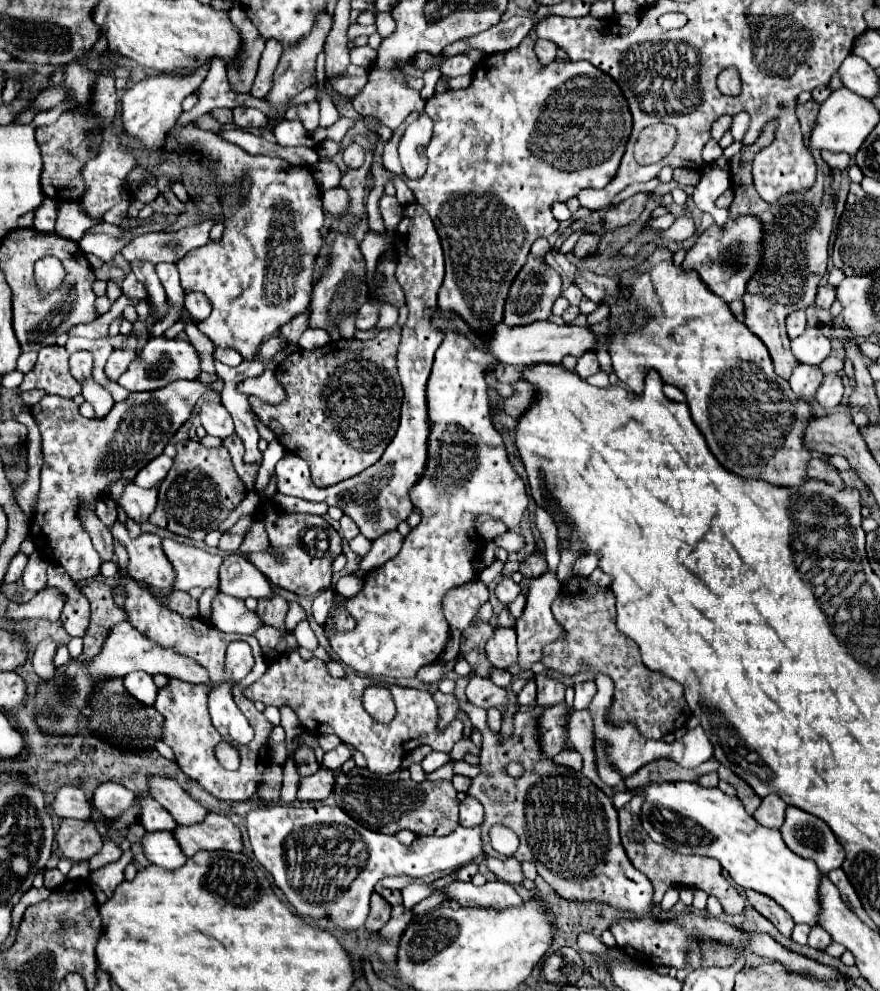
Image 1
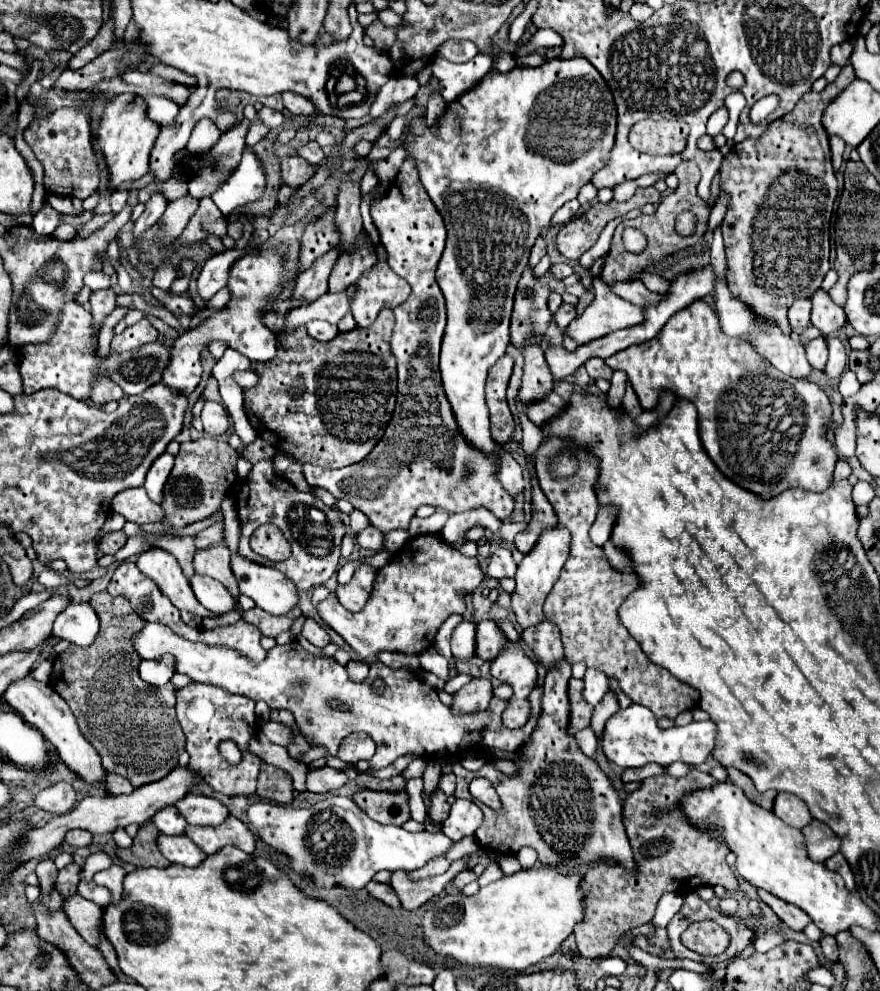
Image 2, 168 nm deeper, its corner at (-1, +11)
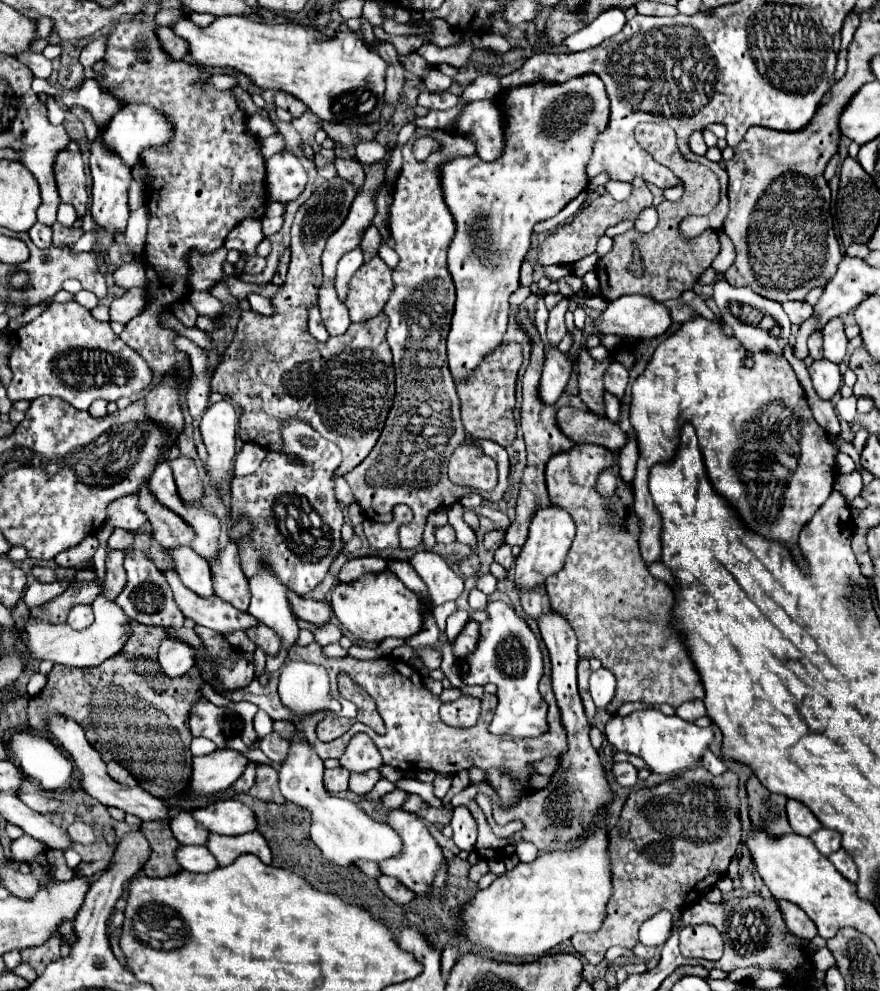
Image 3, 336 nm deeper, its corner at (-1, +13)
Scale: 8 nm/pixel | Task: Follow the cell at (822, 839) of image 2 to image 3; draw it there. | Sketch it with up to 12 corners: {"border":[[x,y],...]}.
{"border":[[820,828],[810,840],[824,856],[840,850],[840,834]]}

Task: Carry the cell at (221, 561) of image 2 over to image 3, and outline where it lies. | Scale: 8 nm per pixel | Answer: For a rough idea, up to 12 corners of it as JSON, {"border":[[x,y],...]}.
{"border":[[228,542],[212,564],[214,594],[240,612],[250,588],[238,548]]}

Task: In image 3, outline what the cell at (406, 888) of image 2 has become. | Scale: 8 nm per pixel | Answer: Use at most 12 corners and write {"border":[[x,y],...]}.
{"border":[[404,810],[386,824],[402,838],[402,856],[382,860],[418,896],[426,894],[444,854],[428,826]]}

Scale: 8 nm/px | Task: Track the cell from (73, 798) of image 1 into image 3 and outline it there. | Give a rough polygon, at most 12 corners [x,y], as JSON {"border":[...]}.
{"border":[[18,792],[20,800],[44,816],[56,812],[60,802],[42,794]]}

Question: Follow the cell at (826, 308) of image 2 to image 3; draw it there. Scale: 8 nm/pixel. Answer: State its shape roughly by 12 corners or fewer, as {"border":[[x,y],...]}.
{"border":[[822,332],[808,338],[812,360],[822,360]]}

